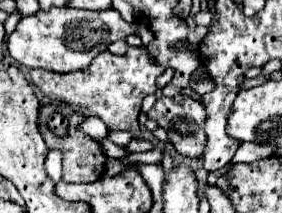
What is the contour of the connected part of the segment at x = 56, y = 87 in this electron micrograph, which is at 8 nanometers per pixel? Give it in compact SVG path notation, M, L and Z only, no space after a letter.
M130 47L125 55L111 55L109 51L97 55L85 71L51 77L49 71L31 69L29 75L33 85L39 87L45 97L83 107L85 113L93 113L95 117L99 117L111 131L127 131L133 139L141 139L141 125L137 121L141 113L141 101L149 93L155 93L157 79L163 71L165 69L151 59L147 47Z

